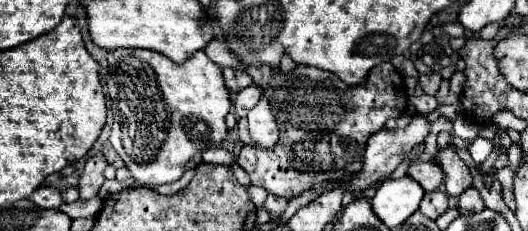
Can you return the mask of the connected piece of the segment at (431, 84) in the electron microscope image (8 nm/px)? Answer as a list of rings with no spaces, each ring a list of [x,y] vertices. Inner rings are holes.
[[[439,74],[419,76],[419,84],[421,84],[421,88],[425,90],[425,94],[435,96],[435,94],[437,94],[437,90],[439,90],[439,84],[441,84],[441,76],[439,76]]]

